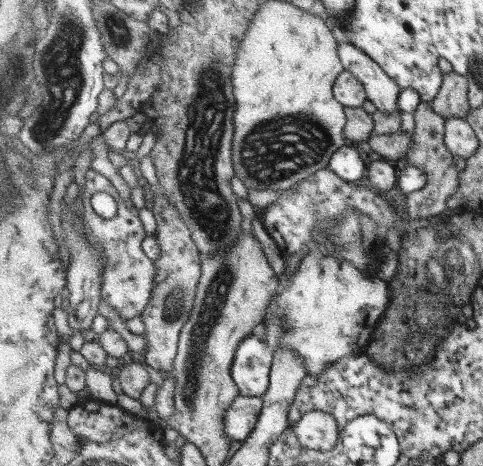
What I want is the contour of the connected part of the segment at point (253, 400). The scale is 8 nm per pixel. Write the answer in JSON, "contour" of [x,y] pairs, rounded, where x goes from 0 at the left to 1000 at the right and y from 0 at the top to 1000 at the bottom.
{"contour":[[[542,852],[491,854],[470,882],[468,936],[497,953],[507,948],[532,916],[542,880]]]}

